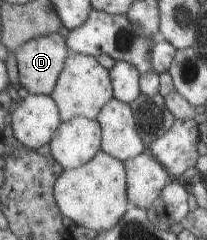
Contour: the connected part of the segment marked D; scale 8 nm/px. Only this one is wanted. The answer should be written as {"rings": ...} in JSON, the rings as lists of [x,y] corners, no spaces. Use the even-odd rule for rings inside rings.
{"rings":[[[58,32],[26,42],[16,52],[22,85],[34,94],[53,94],[71,53],[67,37]]]}

